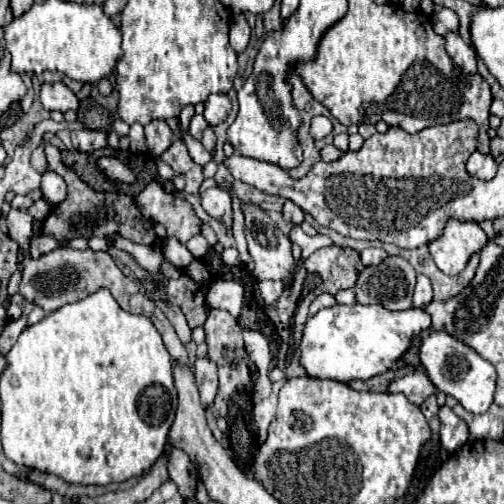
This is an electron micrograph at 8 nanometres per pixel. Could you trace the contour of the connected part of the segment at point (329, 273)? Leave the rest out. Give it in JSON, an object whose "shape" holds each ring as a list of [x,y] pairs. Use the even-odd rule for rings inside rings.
{"shape":[[[329,246],[329,248],[319,248],[315,250],[299,268],[299,272],[295,274],[295,280],[291,284],[289,294],[295,296],[295,300],[299,300],[299,308],[295,312],[307,312],[309,304],[315,300],[315,296],[329,292],[329,294],[337,294],[339,290],[345,288],[353,288],[357,282],[357,276],[363,272],[363,264],[359,260],[359,252],[351,250],[351,248],[341,248],[341,246]]]}

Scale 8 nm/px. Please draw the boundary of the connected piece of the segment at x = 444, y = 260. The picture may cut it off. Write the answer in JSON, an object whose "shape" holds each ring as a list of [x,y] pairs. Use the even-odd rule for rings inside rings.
{"shape":[[[449,220],[443,236],[429,244],[431,256],[437,268],[447,276],[457,276],[465,270],[469,258],[487,244],[485,232],[479,224],[463,224],[459,220]]]}

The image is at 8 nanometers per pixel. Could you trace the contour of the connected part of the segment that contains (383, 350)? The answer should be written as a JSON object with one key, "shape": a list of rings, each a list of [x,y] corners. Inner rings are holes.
{"shape":[[[351,304],[331,306],[319,310],[305,324],[301,340],[301,364],[311,378],[331,378],[349,384],[351,380],[369,380],[387,372],[397,358],[401,358],[411,340],[431,326],[431,316],[421,308],[407,308],[401,312],[387,310],[381,304]]]}

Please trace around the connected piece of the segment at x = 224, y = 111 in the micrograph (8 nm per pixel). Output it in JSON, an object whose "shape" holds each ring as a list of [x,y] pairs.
{"shape":[[[211,94],[205,102],[205,118],[211,126],[217,126],[231,112],[231,100],[225,94]]]}

